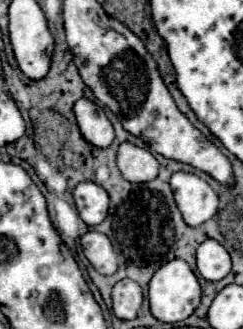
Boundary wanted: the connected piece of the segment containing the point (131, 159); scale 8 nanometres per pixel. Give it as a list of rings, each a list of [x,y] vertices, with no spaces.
[[[121,143],[117,151],[117,167],[131,183],[147,183],[157,177],[159,163],[147,151],[133,143]]]

